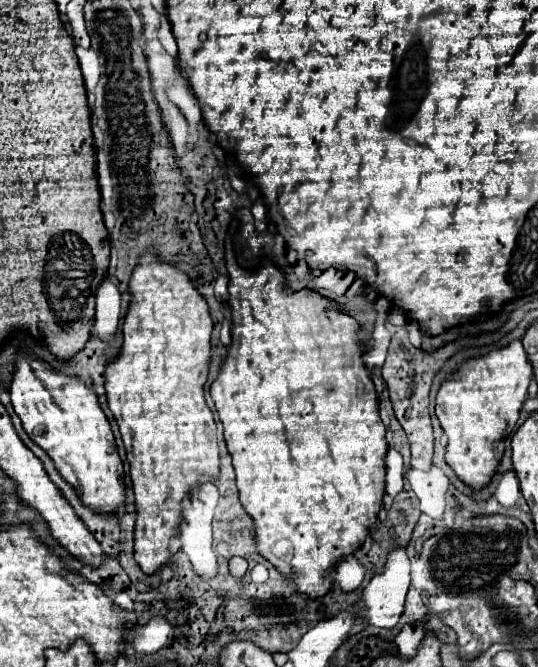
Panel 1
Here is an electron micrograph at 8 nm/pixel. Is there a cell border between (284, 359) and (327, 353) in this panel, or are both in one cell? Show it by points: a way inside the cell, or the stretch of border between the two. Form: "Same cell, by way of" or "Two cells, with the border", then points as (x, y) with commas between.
Same cell, by way of (306, 362)

